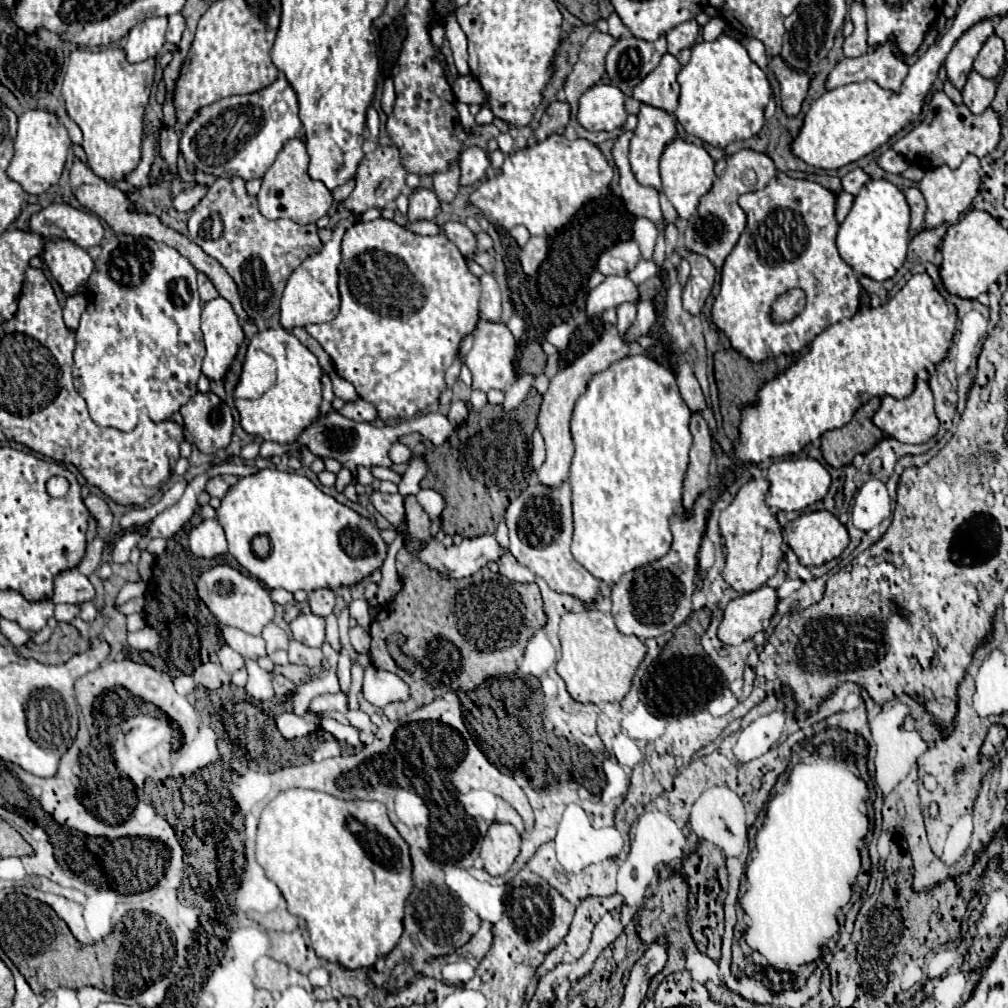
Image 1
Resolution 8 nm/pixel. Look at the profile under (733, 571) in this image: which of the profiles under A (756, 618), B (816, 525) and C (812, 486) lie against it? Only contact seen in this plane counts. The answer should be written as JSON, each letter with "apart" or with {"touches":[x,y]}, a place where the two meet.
{"A":{"touches":[757,588]},"B":{"touches":[783,536]},"C":{"touches":[767,493]}}

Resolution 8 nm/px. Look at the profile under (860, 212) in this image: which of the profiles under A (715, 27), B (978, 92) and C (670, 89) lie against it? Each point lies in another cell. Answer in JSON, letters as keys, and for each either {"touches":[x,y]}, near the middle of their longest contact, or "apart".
{"A":"apart","B":"apart","C":"apart"}

